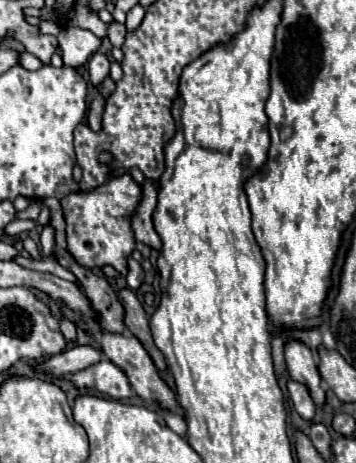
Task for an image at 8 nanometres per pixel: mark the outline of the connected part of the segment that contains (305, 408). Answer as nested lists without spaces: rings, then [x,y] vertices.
[[[288,379],[288,391],[290,391],[290,397],[292,397],[292,403],[296,407],[296,411],[304,417],[304,419],[312,419],[314,417],[314,401],[312,401],[312,395],[310,395],[310,389],[306,385],[300,385],[298,381],[292,381]]]

